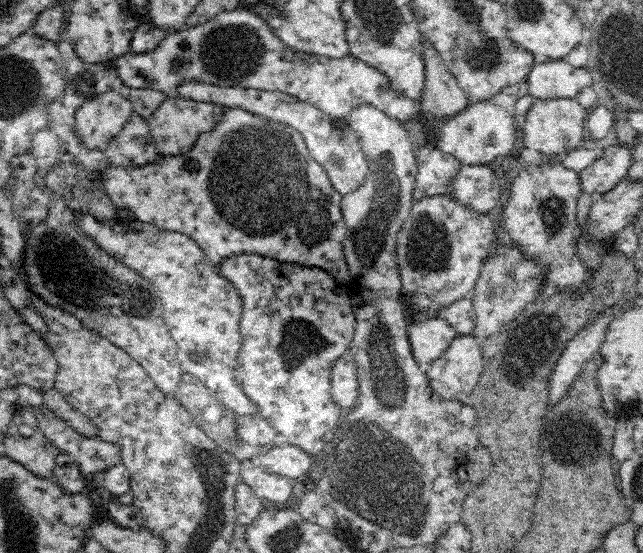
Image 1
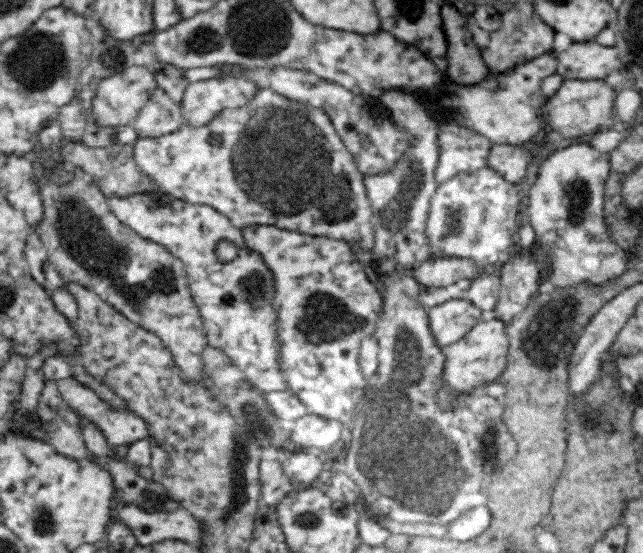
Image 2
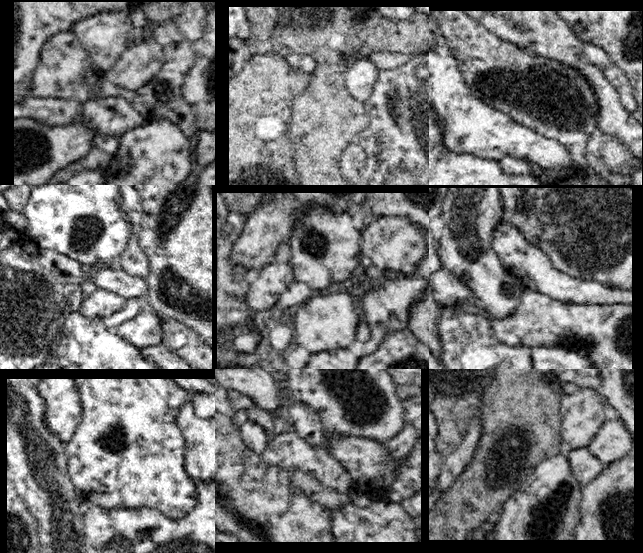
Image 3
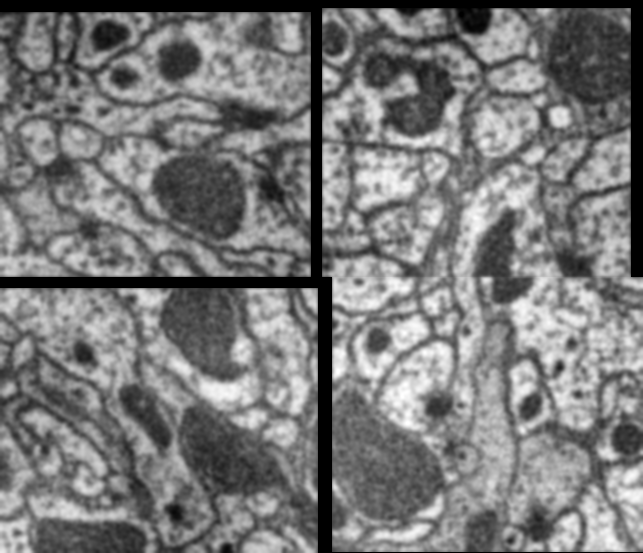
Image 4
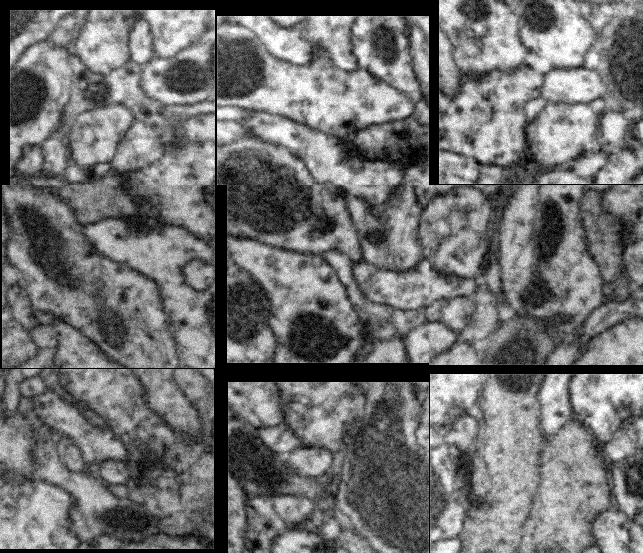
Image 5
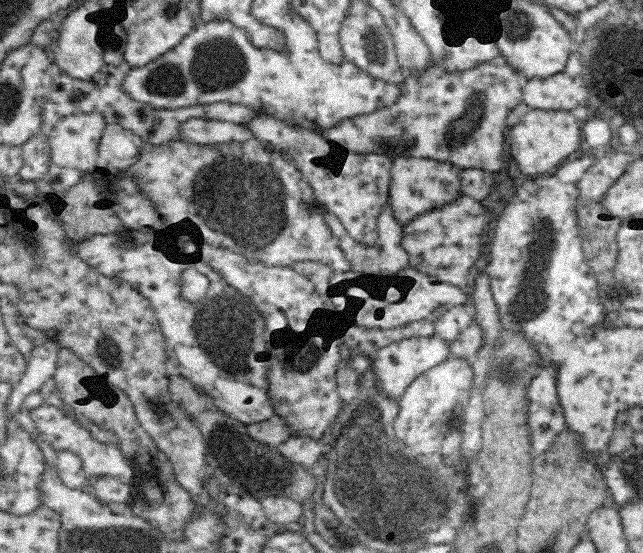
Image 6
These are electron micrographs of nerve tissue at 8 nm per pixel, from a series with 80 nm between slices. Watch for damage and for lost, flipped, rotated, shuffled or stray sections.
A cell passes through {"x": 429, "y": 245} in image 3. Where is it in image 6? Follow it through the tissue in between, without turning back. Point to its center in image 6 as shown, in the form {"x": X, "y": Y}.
{"x": 417, "y": 185}

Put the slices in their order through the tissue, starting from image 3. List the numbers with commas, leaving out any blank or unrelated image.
3, 1, 2, 5, 6, 4

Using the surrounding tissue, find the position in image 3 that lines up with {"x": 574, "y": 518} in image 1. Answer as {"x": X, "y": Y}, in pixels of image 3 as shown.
{"x": 250, "y": 120}

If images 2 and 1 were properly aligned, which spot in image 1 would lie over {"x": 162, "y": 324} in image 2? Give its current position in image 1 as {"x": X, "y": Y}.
{"x": 136, "y": 349}

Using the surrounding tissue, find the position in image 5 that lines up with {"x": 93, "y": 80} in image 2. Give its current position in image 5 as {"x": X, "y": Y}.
{"x": 75, "y": 114}

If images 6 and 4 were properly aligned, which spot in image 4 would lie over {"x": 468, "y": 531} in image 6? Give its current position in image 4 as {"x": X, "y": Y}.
{"x": 459, "y": 506}

